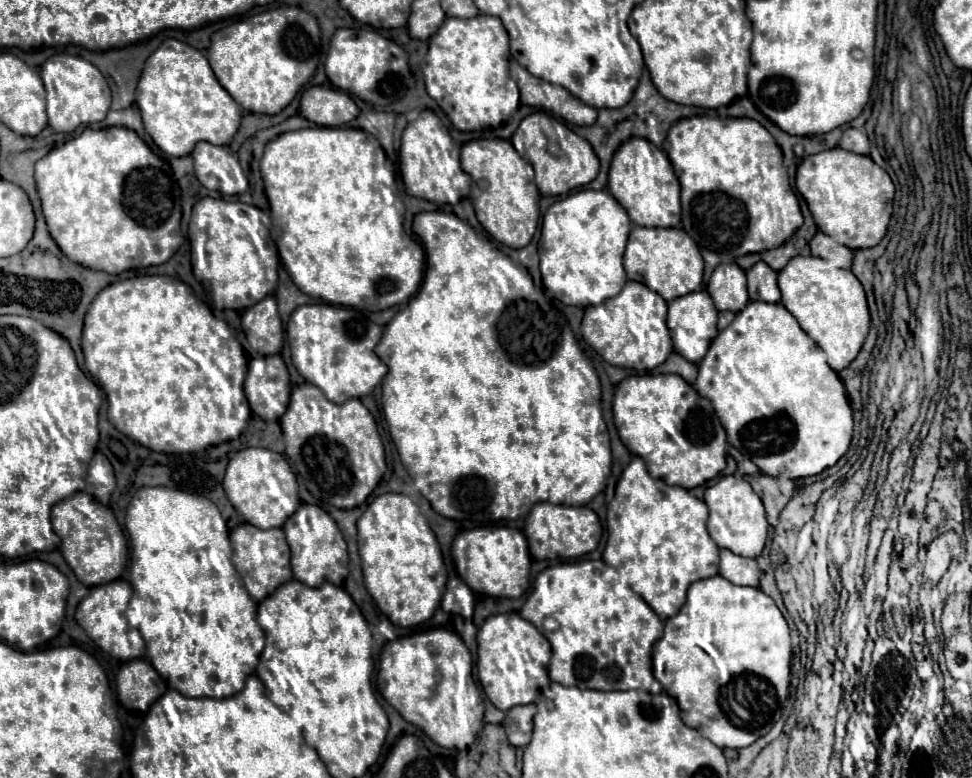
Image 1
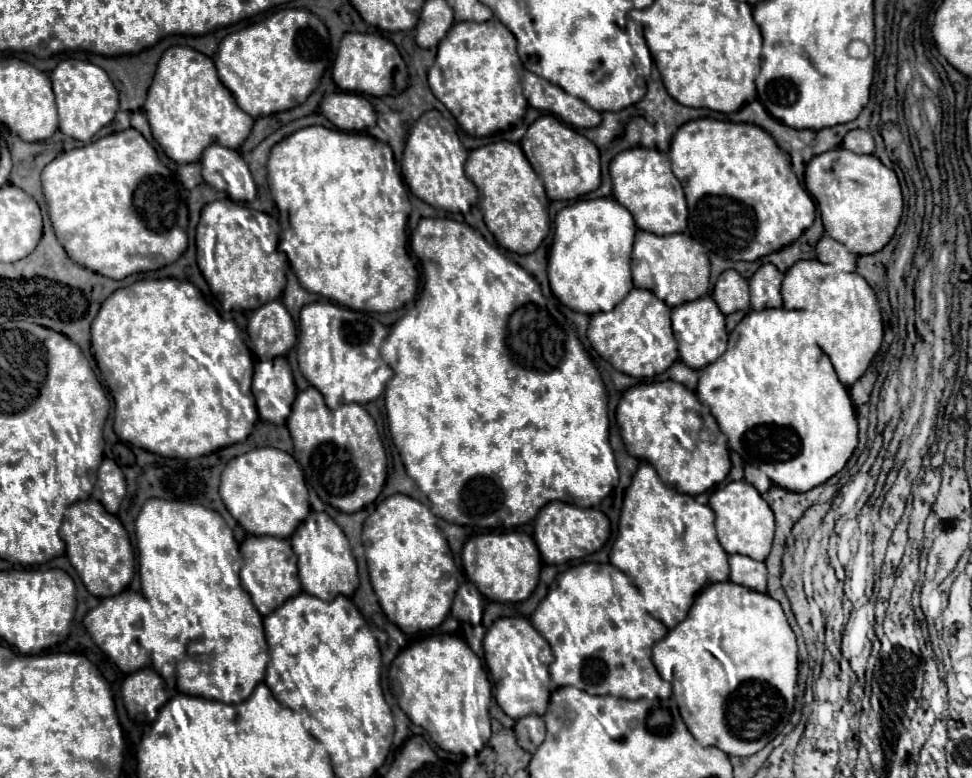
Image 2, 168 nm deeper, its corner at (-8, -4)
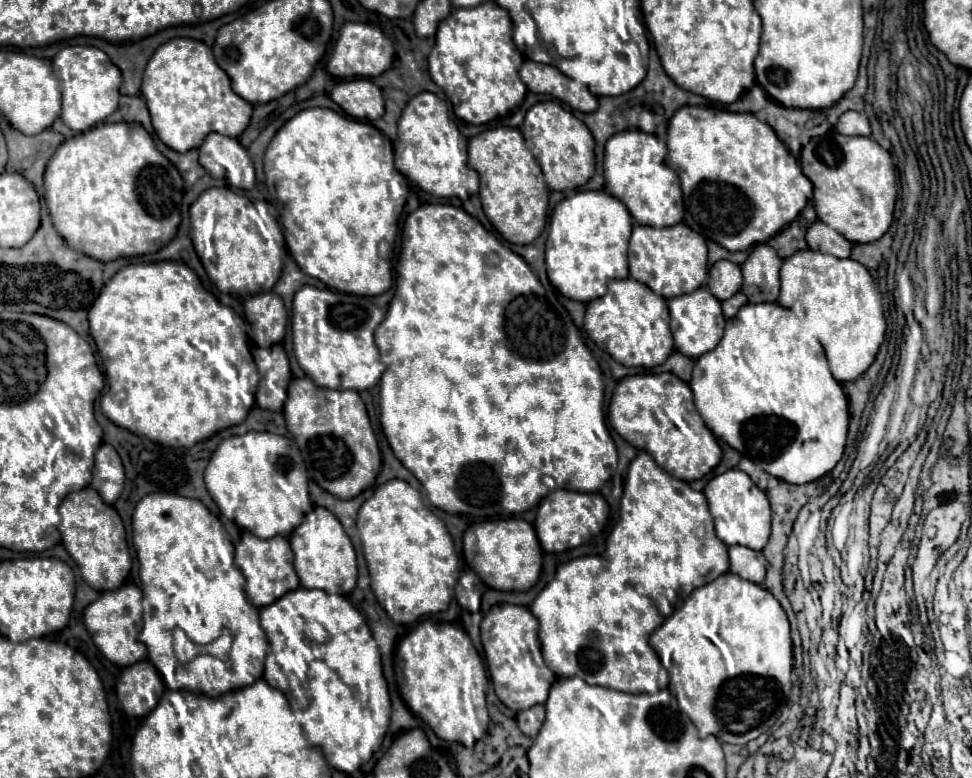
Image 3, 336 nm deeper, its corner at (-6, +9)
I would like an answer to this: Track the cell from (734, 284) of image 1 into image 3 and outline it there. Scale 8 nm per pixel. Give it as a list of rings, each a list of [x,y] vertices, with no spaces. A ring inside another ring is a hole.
[[[718,260],[710,268],[710,282],[708,290],[716,294],[718,300],[728,300],[742,288],[742,272],[740,266],[730,262],[730,260]]]

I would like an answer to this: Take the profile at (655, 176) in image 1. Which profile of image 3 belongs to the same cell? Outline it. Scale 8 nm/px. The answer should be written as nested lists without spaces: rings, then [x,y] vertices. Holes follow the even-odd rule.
[[[624,130],[614,134],[606,142],[604,156],[604,190],[614,198],[620,198],[628,206],[628,212],[638,224],[644,226],[670,226],[682,220],[682,190],[678,174],[666,164],[666,142],[654,134],[640,130]]]

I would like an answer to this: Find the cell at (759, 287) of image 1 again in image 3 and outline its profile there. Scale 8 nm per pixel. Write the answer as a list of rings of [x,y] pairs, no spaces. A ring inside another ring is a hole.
[[[758,244],[750,252],[748,260],[742,264],[742,292],[748,296],[750,304],[776,302],[780,292],[780,272],[782,258],[768,244]]]

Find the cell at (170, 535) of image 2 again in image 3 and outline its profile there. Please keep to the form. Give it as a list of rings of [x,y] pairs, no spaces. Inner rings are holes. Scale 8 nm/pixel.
[[[148,494],[136,504],[132,516],[132,544],[140,562],[140,580],[144,592],[144,628],[140,632],[140,640],[146,644],[148,660],[156,666],[166,687],[173,691],[192,690],[196,694],[208,694],[214,698],[260,680],[264,672],[264,658],[268,654],[268,640],[260,628],[258,610],[250,604],[244,592],[244,576],[234,564],[234,546],[220,520],[212,516],[200,500],[178,494]],[[174,628],[182,628],[196,644],[208,644],[220,636],[222,628],[228,628],[234,638],[230,658],[222,661],[216,656],[204,654],[190,660],[188,664],[182,664],[174,656]]]

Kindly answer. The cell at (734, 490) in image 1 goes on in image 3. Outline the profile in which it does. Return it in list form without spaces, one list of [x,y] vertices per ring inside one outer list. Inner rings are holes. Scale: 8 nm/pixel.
[[[738,468],[726,470],[708,480],[704,488],[704,496],[710,506],[710,514],[714,518],[716,536],[726,546],[748,546],[752,550],[762,550],[770,536],[770,504],[766,494]]]

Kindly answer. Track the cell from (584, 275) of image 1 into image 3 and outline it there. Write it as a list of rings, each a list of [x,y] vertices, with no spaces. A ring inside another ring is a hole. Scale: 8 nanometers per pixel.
[[[582,190],[560,200],[550,216],[545,264],[552,286],[566,298],[590,302],[608,290],[608,280],[628,276],[628,240],[632,216],[628,208],[604,190]]]

